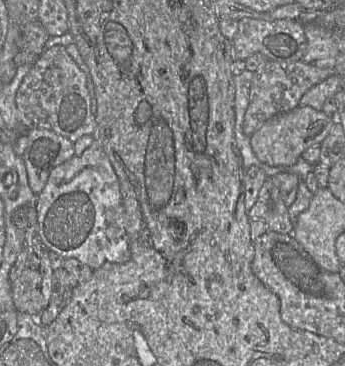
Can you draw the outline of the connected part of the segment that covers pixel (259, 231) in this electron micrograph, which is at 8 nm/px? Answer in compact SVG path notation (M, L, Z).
M267 177L254 206L247 212L251 239L254 242L267 232L292 234L293 222L289 208L284 204L279 188Z

